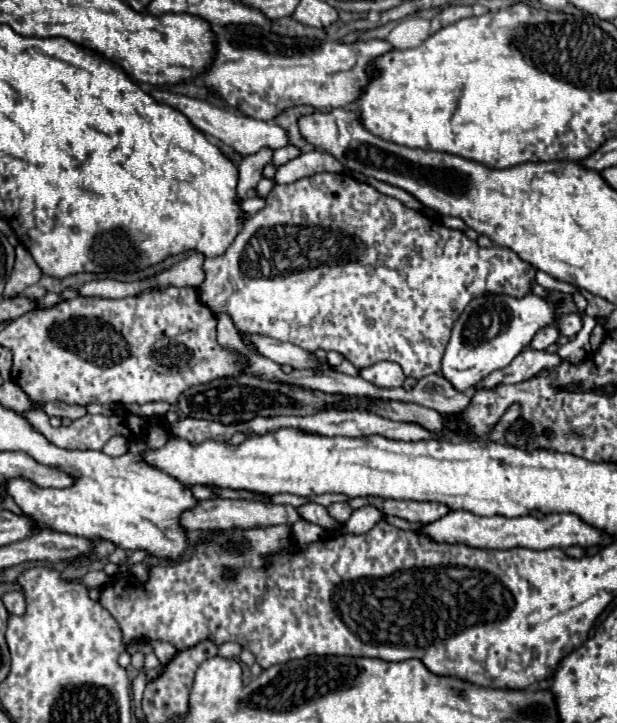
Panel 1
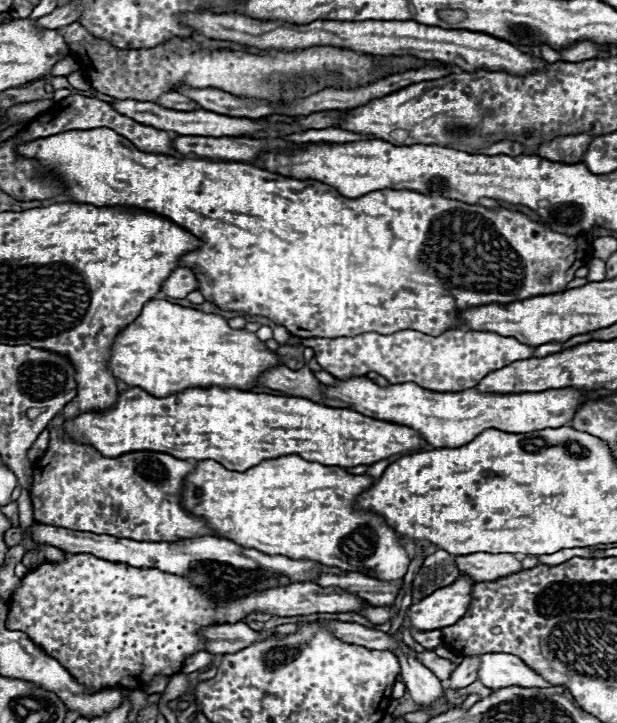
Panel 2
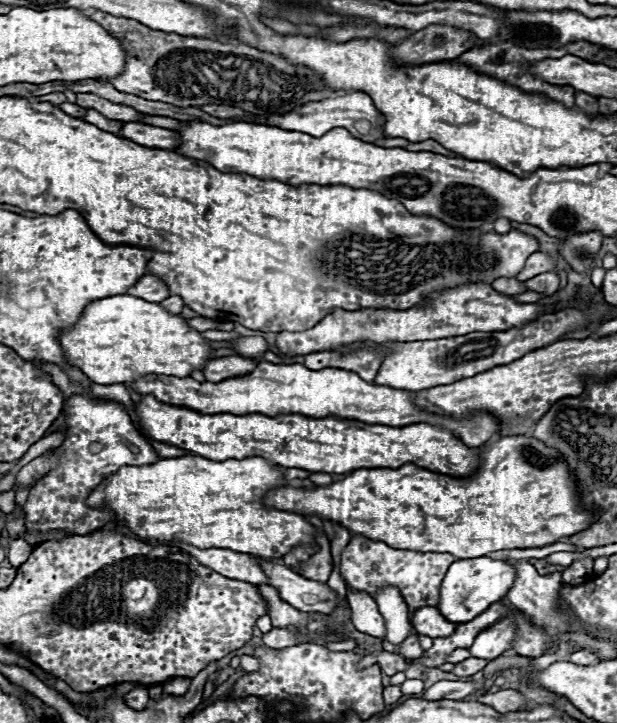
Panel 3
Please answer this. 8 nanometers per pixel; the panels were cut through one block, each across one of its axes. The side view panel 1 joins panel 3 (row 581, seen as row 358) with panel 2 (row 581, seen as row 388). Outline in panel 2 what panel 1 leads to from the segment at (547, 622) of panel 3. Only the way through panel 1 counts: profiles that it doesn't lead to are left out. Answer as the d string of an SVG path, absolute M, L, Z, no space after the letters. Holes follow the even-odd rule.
M476 552L468 556L454 556L454 562L462 574L468 574L476 582L492 582L500 576L516 574L522 570L520 560L516 560L512 554Z

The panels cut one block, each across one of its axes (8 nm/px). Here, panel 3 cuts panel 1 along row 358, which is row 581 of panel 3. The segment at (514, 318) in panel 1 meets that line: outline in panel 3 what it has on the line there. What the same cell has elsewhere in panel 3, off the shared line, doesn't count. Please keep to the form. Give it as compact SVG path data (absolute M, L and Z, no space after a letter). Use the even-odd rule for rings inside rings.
M488 556L470 558L470 560L456 560L448 568L448 572L442 580L440 604L436 608L448 622L464 624L464 622L476 618L478 614L482 614L490 604L502 600L514 582L514 574L516 574L516 570L508 562L492 560Z

